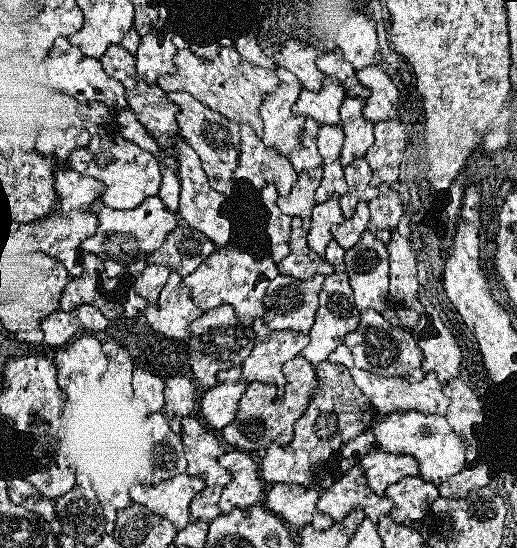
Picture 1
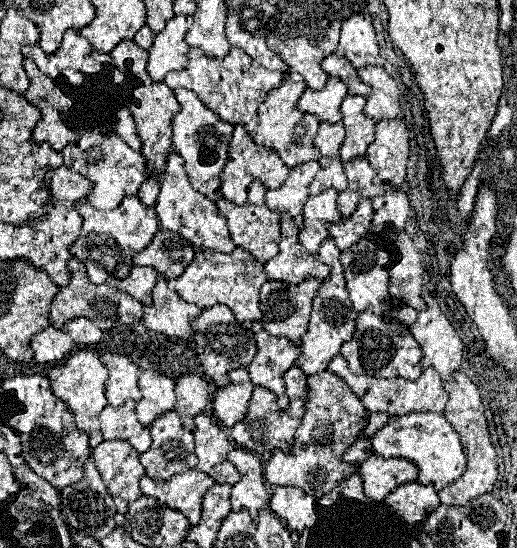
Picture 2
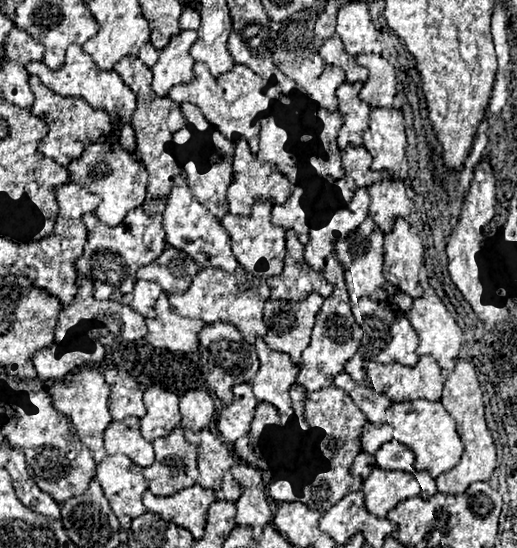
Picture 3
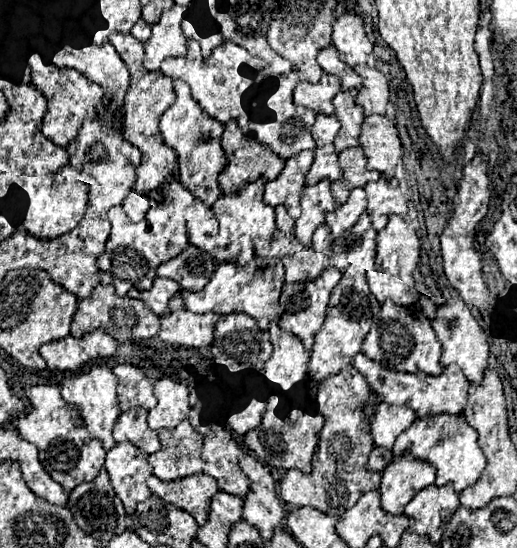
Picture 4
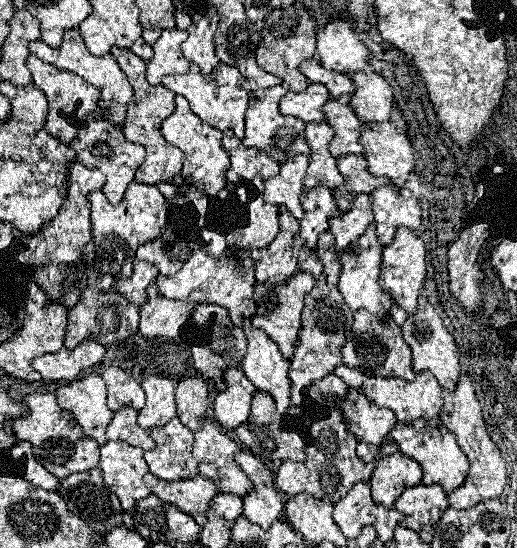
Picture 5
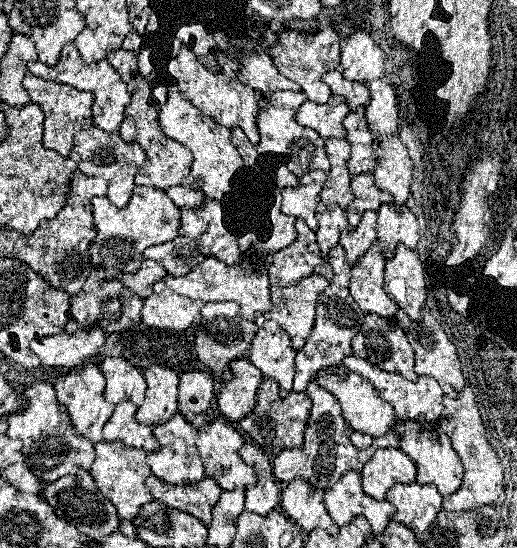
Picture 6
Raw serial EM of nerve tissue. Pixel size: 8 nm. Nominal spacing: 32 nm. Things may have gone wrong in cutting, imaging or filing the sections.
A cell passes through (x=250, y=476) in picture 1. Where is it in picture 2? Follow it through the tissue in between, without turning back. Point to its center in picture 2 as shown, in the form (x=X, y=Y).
(x=252, y=493)

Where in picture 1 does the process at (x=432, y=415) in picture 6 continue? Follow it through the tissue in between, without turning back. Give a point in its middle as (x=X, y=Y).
(x=386, y=394)

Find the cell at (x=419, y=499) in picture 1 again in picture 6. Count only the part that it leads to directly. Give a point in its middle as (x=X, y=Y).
(x=416, y=505)

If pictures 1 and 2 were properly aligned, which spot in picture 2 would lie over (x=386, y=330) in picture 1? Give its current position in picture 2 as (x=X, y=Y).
(x=383, y=331)

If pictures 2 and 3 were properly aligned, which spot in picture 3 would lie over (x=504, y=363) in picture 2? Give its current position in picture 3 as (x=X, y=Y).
(x=501, y=349)

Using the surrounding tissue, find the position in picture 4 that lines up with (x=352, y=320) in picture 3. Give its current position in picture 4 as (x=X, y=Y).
(x=370, y=293)

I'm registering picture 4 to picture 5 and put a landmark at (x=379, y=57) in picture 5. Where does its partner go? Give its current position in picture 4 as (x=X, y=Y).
(x=379, y=55)

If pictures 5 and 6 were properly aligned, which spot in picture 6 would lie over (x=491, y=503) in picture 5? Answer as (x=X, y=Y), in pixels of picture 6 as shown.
(x=486, y=507)

